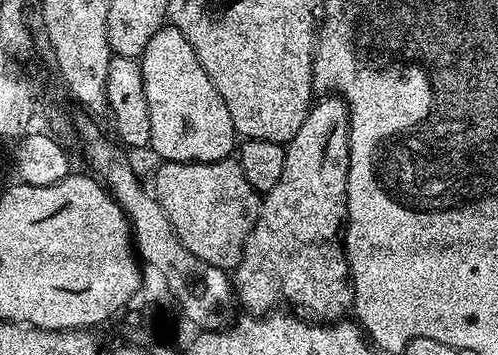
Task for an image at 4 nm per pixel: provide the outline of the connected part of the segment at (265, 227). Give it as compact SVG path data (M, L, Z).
M326 94L315 99L310 106L310 113L304 118L304 126L296 130L296 134L285 145L286 157L284 158L284 174L280 174L280 182L272 186L261 197L258 206L258 217L252 226L252 234L248 234L246 245L242 251L242 260L237 266L236 275L236 300L243 304L245 311L250 314L266 314L277 309L281 300L290 304L299 304L311 312L309 315L318 322L333 322L341 320L353 309L354 285L350 282L350 267L346 264L346 250L344 247L344 229L348 223L346 218L346 191L348 190L348 166L350 165L350 106L343 97L337 94Z

